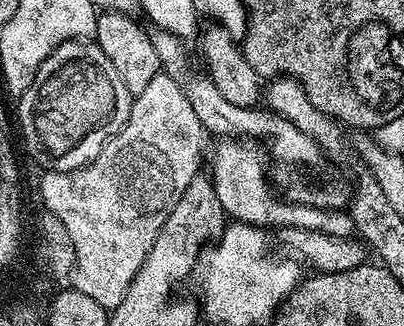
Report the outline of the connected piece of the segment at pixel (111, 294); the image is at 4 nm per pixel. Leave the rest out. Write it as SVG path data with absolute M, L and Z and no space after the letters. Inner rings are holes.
M159 70L156 78L152 78L152 82L148 82L148 86L144 86L144 90L133 97L128 122L106 143L104 150L100 150L91 164L71 172L46 172L43 175L42 200L46 203L43 204L45 211L57 214L74 212L72 235L77 267L73 287L88 294L88 298L96 298L102 308L113 310L122 301L144 258L148 258L148 250L152 250L174 204L199 173L202 136L204 129L200 118L196 118L196 110L192 110L192 102L188 102L178 81Z

